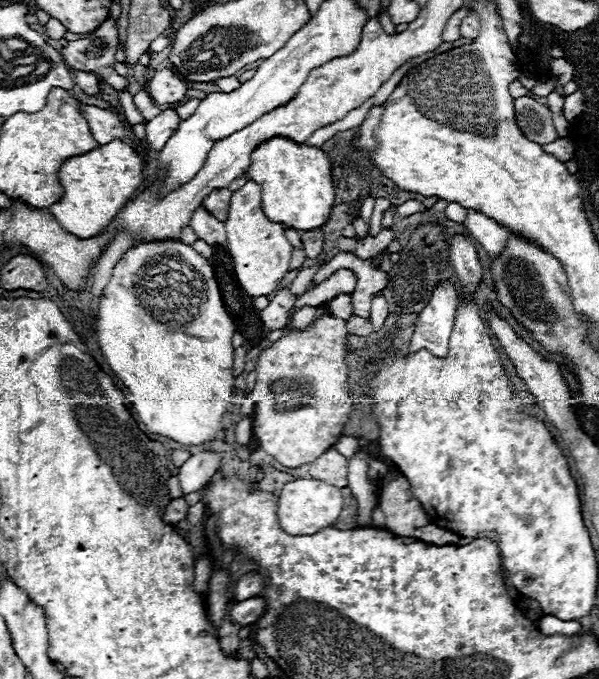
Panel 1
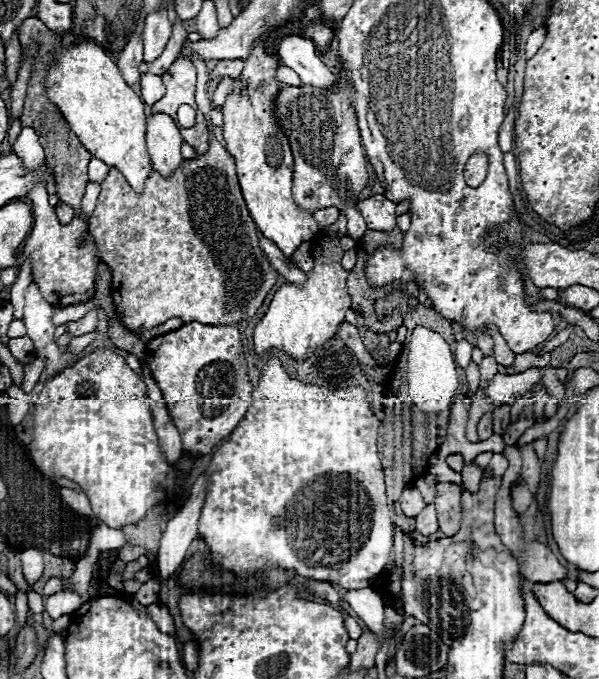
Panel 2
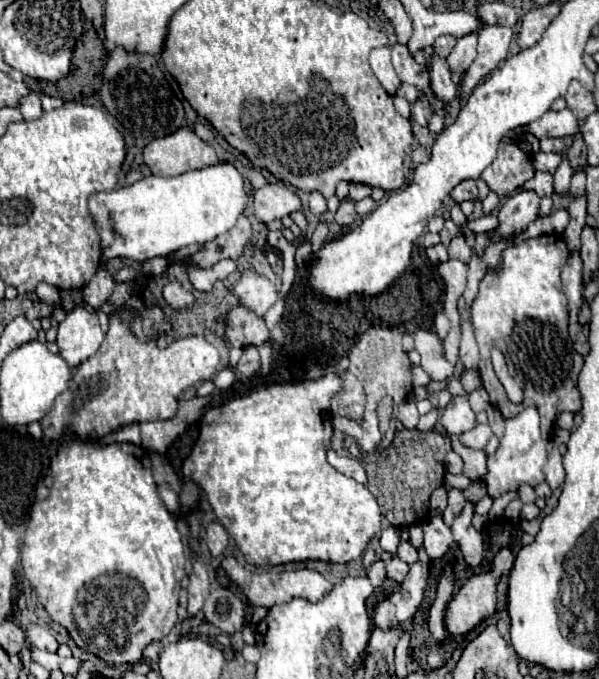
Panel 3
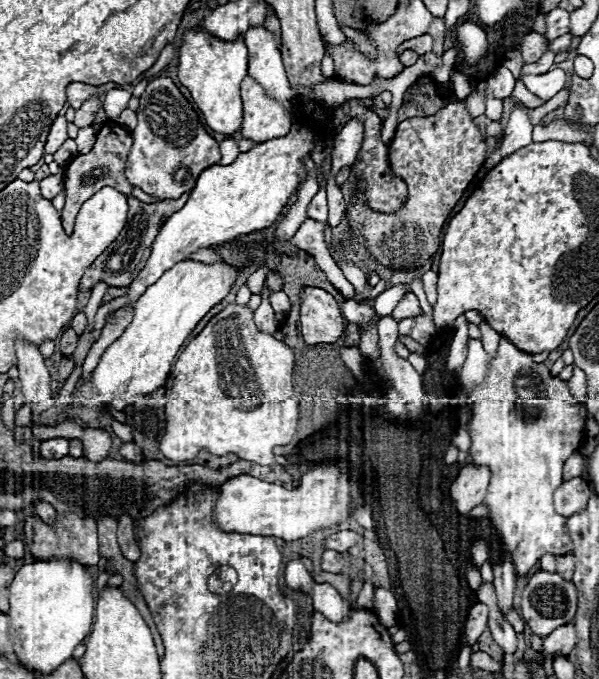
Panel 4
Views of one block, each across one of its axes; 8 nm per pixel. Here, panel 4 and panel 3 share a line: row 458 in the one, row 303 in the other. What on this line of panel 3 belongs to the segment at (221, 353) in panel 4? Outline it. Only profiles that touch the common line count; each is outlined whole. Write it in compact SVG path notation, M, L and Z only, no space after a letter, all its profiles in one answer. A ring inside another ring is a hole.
M246 270L242 274L238 284L234 286L234 294L240 298L240 304L252 308L258 316L264 316L278 298L274 284L254 270ZM168 284L168 286L164 286L164 300L172 308L176 308L176 310L190 308L194 304L194 296L188 290L184 290L180 284Z

